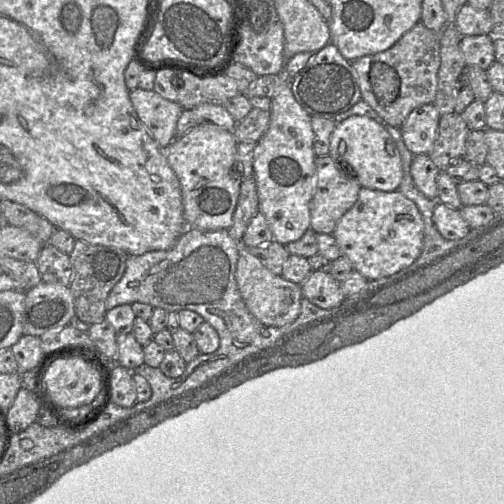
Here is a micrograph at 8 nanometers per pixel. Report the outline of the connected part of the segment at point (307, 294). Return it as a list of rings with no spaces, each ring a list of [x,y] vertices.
[[[311,271],[300,286],[303,297],[320,308],[336,307],[345,298],[341,283],[329,272]]]

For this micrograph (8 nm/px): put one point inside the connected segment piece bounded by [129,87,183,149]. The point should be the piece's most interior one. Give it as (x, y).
(159, 115)

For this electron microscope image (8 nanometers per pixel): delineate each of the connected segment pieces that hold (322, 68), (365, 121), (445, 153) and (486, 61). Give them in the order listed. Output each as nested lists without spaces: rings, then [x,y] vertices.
[[[333,43],[312,55],[305,67],[290,78],[290,87],[296,101],[311,117],[335,119],[361,100],[356,71]]]
[[[353,115],[337,122],[330,138],[329,156],[345,169],[362,188],[397,191],[403,178],[403,166],[397,145],[385,127],[367,116]]]
[[[456,112],[441,115],[436,140],[427,154],[439,170],[446,170],[456,161],[465,158],[469,127]]]
[[[466,35],[460,39],[460,49],[467,65],[484,70],[495,60],[494,35]]]

